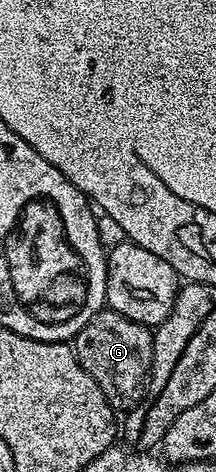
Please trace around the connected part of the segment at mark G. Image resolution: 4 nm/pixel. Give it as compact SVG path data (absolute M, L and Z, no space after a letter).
M111 310L94 314L74 337L74 351L82 370L98 382L112 409L131 410L145 395L146 381L152 370L153 339L154 332L149 325L139 324Z

